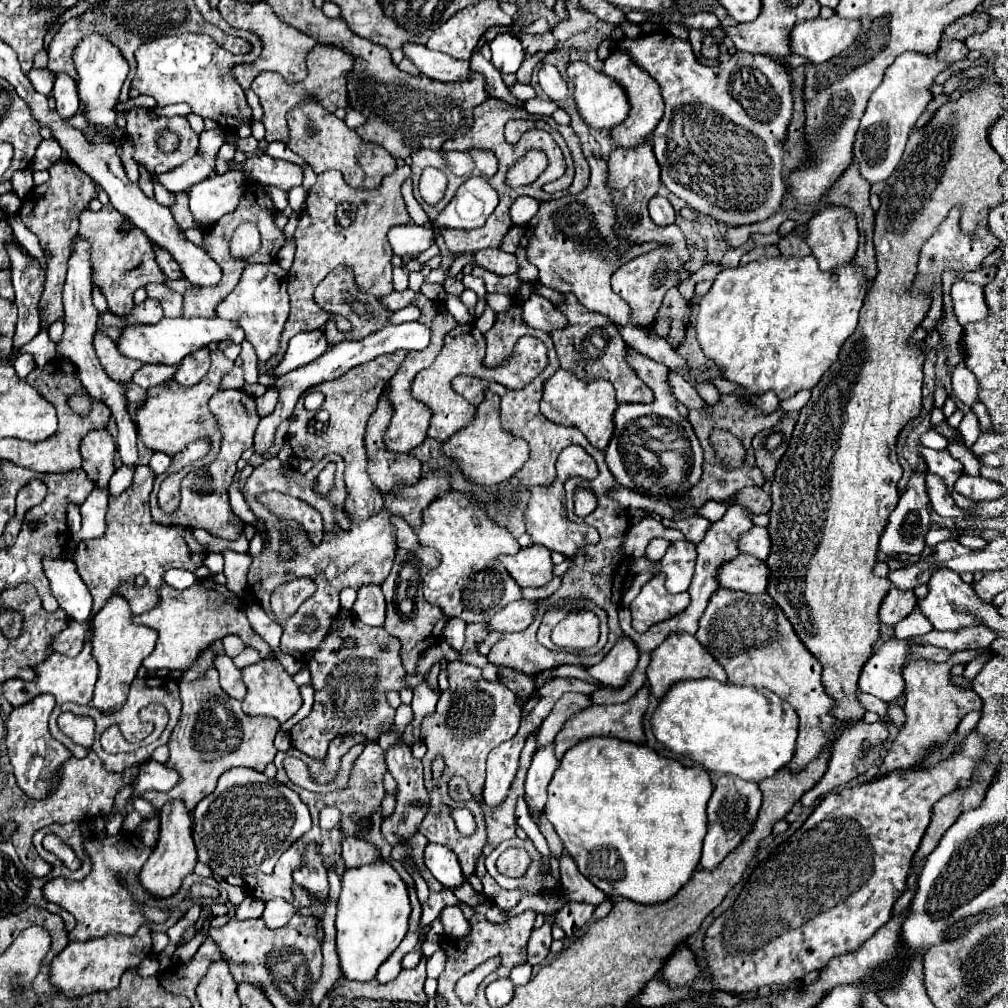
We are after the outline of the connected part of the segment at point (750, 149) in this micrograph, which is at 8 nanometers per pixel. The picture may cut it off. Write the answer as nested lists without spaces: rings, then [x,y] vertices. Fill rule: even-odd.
[[[666,31],[644,33],[644,37],[638,39],[624,37],[612,45],[612,51],[616,51],[616,47],[628,53],[638,67],[642,67],[660,85],[666,109],[650,143],[662,169],[660,181],[668,187],[668,191],[684,199],[698,213],[710,215],[714,221],[732,227],[768,219],[786,195],[782,143],[792,117],[792,79],[784,65],[770,55],[744,51],[738,51],[726,63],[718,63],[714,67],[700,65],[694,59],[690,43]]]

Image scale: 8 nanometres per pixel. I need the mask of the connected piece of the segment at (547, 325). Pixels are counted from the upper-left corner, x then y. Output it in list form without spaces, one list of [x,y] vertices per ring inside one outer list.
[[[532,295],[528,301],[524,301],[522,311],[524,311],[526,325],[530,325],[532,329],[550,333],[566,327],[566,317],[548,299],[540,295]]]

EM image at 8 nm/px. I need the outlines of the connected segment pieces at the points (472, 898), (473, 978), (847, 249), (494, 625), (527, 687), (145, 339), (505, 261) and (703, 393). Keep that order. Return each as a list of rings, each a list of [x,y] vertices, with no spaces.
[[[462,883],[462,885],[458,885],[458,889],[450,889],[460,901],[464,901],[464,903],[468,903],[470,907],[476,907],[476,905],[480,905],[482,901],[478,899],[478,895],[474,893],[474,889],[472,889],[472,885],[470,883]]]
[[[492,957],[492,959],[484,961],[482,965],[478,965],[476,969],[472,969],[470,973],[466,973],[466,975],[458,981],[456,993],[458,993],[458,997],[462,999],[462,1003],[470,1003],[470,1001],[476,997],[476,990],[480,983],[482,983],[482,979],[484,979],[486,975],[490,975],[498,965],[500,965],[500,957]]]
[[[826,207],[808,223],[806,243],[822,271],[850,263],[858,249],[856,217],[844,207]]]
[[[514,601],[510,605],[506,605],[502,611],[498,611],[486,625],[488,631],[500,631],[500,633],[514,633],[514,631],[524,631],[532,619],[534,619],[534,611],[536,611],[536,601]]]
[[[498,667],[498,671],[500,671],[500,675],[504,675],[506,685],[508,685],[514,693],[526,693],[526,695],[532,695],[532,691],[536,689],[536,687],[534,687],[534,679],[532,679],[530,675],[524,675],[524,673],[506,669],[506,667]]]
[[[162,319],[158,325],[132,325],[122,331],[118,349],[122,355],[130,359],[138,359],[146,365],[178,365],[186,355],[208,347],[210,343],[222,343],[222,341],[232,341],[232,343],[242,343],[244,333],[238,325],[226,319]]]
[[[483,249],[476,253],[476,264],[484,267],[486,271],[492,271],[500,277],[506,277],[510,273],[518,271],[516,257],[510,257],[510,253],[504,253],[502,249]]]
[[[702,383],[702,385],[694,385],[694,389],[698,391],[698,395],[708,403],[708,405],[714,405],[718,399],[720,399],[720,393],[716,391],[716,387],[714,385],[710,385],[710,383]]]

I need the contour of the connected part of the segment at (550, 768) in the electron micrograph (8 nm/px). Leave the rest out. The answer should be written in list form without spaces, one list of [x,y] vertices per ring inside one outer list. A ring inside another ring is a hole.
[[[548,745],[542,751],[536,751],[532,765],[526,775],[526,785],[524,785],[524,799],[530,809],[530,815],[534,823],[544,817],[544,805],[546,805],[546,787],[558,769],[560,761],[554,757],[554,745]]]

